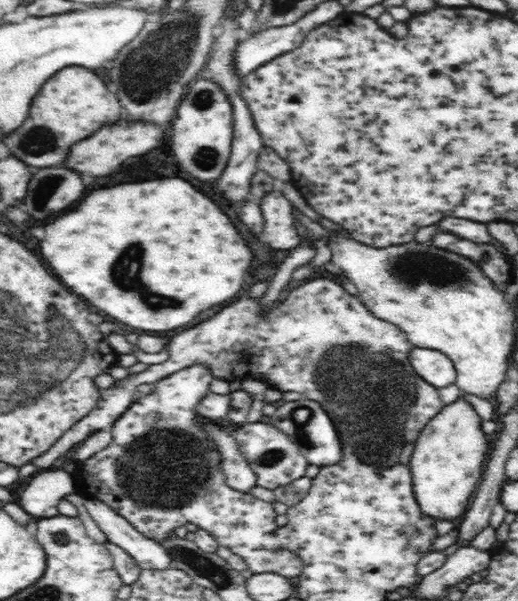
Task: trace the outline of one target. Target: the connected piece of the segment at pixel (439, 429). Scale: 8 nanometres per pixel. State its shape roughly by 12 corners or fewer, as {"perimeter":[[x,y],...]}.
{"perimeter":[[464,396],[419,433],[415,499],[459,521],[484,474],[491,438]]}

